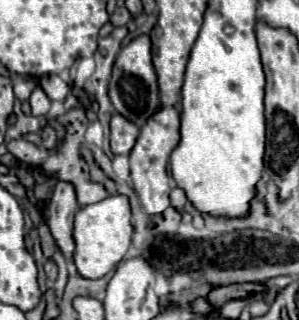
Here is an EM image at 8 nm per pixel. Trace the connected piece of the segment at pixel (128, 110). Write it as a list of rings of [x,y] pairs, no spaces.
[[[142,34],[134,38],[128,46],[120,50],[120,56],[114,64],[112,78],[108,84],[108,96],[120,116],[124,116],[128,122],[136,124],[142,128],[148,118],[152,118],[160,108],[160,94],[158,94],[158,82],[156,82],[156,72],[152,66],[152,54],[150,54],[150,36]]]

